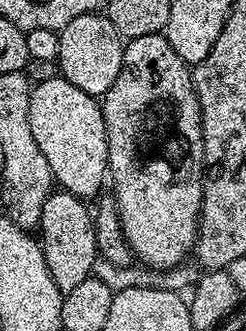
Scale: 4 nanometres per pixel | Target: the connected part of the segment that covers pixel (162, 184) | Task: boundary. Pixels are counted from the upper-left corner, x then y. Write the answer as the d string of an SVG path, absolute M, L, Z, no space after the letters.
M163 34L127 40L124 45L122 69L118 69L118 77L114 80L114 85L110 85L110 89L102 97L102 110L106 125L106 137L108 138L110 191L116 196L116 213L120 216L120 228L124 231L124 240L128 242L128 249L137 260L141 259L146 266L153 267L156 271L168 271L171 267L178 266L187 255L189 258L190 252L196 246L196 234L200 228L200 210L204 196L204 164L202 162L204 138L200 128L200 102L192 84L189 64L184 63L182 57L178 57L178 53L174 53L170 41Z

